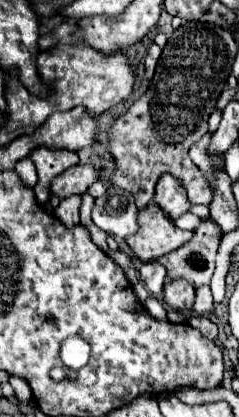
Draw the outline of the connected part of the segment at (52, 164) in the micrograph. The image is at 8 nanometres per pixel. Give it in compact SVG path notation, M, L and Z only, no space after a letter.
M37 148L37 152L33 152L31 160L33 160L33 164L37 168L37 174L39 174L39 182L33 188L35 200L39 204L47 204L51 180L55 176L59 176L63 170L79 164L79 156L75 152L69 152L69 150L49 152L47 148Z

